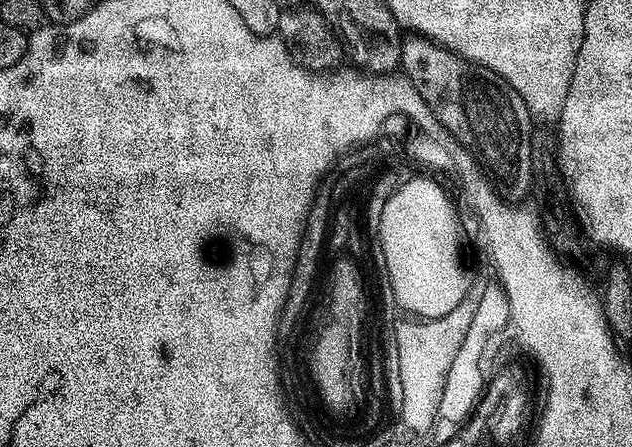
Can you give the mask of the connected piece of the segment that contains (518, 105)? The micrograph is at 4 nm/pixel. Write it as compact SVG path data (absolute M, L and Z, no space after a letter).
M418 33L402 38L399 67L449 134L479 160L494 188L506 200L521 201L517 199L523 198L528 191L530 194L535 119L523 97L519 97L519 93L515 93L499 73L480 67L478 63L456 55Z

